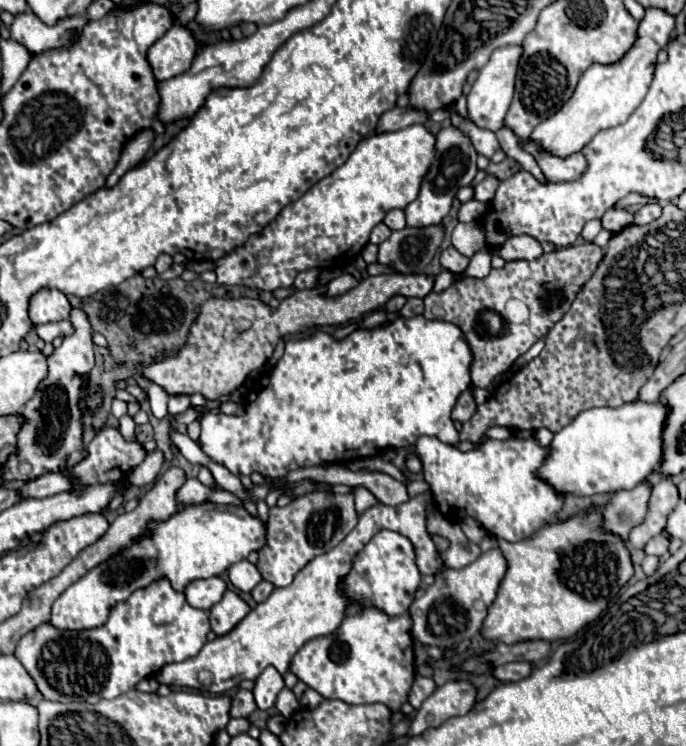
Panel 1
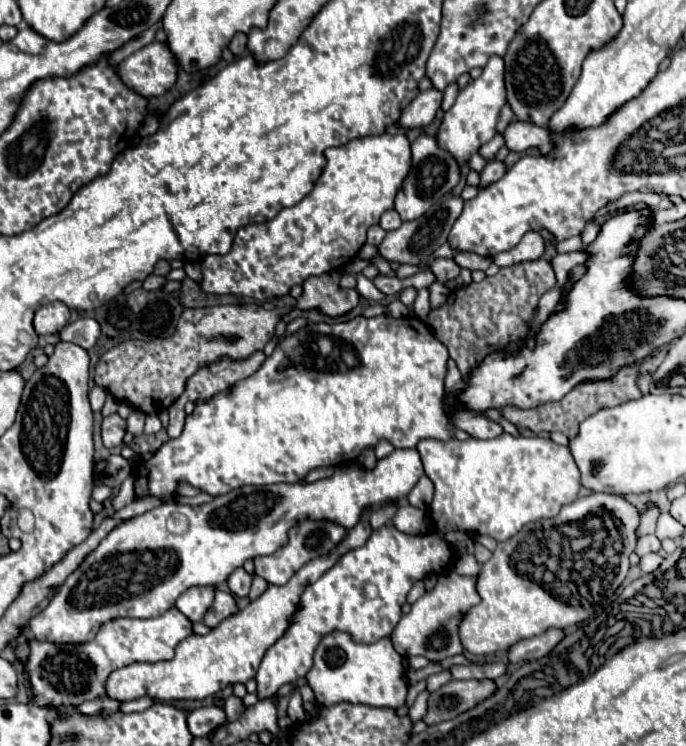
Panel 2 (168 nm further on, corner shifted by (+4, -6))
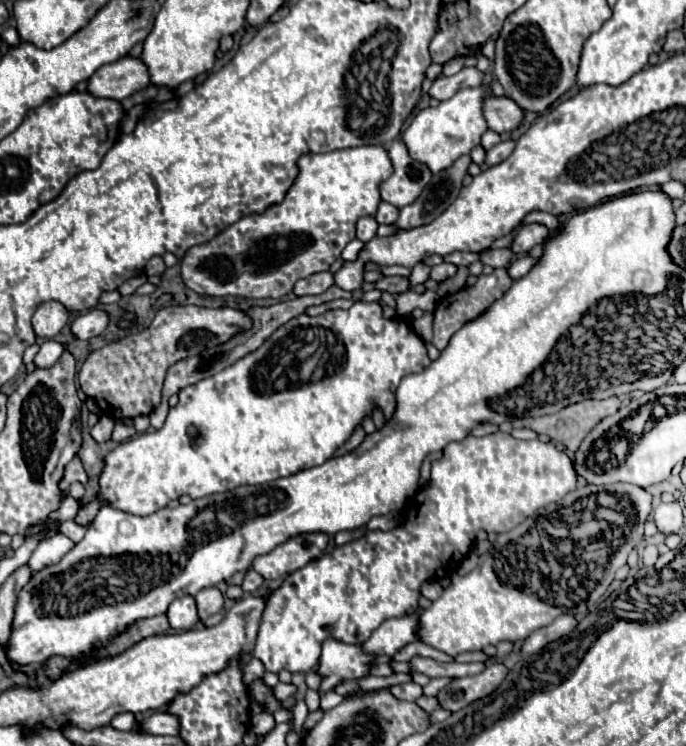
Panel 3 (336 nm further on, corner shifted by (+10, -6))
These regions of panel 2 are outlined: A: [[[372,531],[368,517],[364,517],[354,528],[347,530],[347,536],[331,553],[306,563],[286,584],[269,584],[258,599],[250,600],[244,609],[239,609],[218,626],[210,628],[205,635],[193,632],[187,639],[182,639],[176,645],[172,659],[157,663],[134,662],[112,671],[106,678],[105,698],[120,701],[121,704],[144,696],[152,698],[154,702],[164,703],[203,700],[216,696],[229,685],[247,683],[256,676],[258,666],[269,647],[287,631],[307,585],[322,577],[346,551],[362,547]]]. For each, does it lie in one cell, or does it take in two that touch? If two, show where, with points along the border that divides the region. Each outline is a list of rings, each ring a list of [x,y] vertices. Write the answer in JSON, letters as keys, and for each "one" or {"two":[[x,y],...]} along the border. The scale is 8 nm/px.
{"A":"one"}

